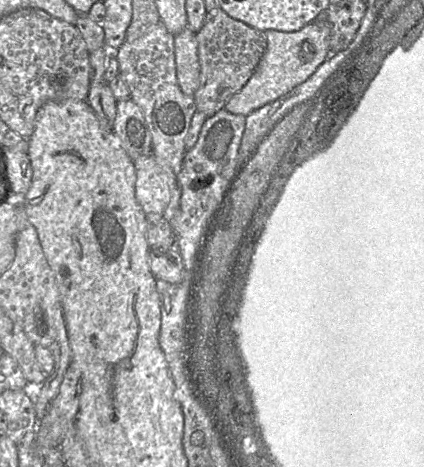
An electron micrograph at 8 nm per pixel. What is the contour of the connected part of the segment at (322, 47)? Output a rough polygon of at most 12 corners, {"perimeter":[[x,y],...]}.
{"perimeter":[[329,25],[265,31],[267,48],[225,104],[249,115],[304,82],[330,55]]}

